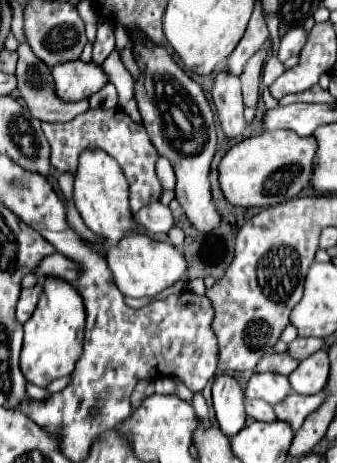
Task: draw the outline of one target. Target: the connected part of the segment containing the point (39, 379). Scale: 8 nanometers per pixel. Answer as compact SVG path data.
M43 279L43 291L37 309L29 317L25 327L25 339L21 349L21 371L27 381L39 387L47 387L57 377L67 377L75 361L83 351L85 307L77 287L65 279Z

